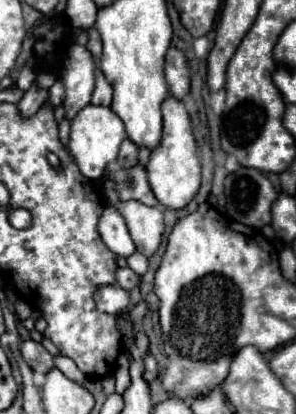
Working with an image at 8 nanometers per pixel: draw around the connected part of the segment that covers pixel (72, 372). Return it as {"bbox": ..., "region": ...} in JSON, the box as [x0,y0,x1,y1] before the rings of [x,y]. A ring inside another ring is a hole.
{"bbox":[55,355,85,385],"region":[[[59,355],[59,357],[55,357],[55,367],[67,377],[67,379],[71,379],[71,381],[75,381],[75,383],[81,383],[83,385],[83,381],[85,381],[85,375],[77,369],[77,365],[69,359],[69,357],[63,357],[63,355]]]}

